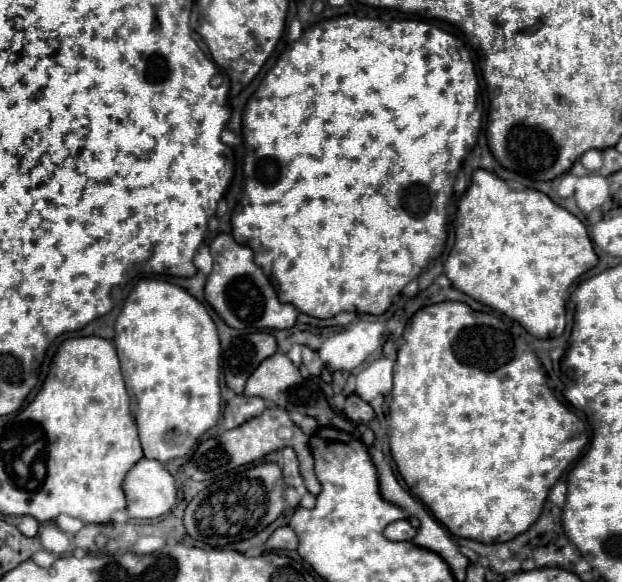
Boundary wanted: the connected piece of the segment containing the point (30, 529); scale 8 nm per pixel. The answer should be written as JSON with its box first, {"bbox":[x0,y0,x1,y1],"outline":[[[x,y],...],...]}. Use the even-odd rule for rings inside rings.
{"bbox":[18,516,38,538],"outline":[[[22,516],[20,522],[18,522],[18,530],[20,530],[24,536],[32,538],[32,536],[38,534],[38,522],[36,522],[32,516]]]}

